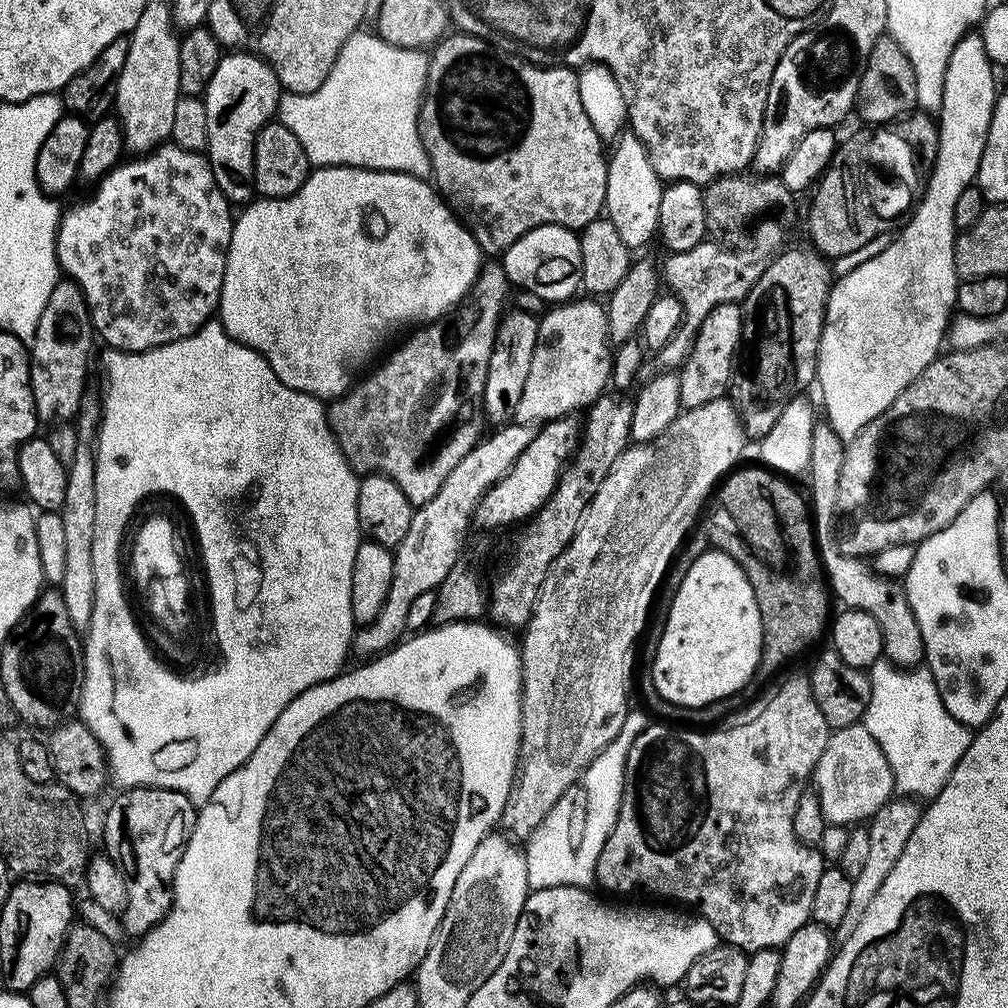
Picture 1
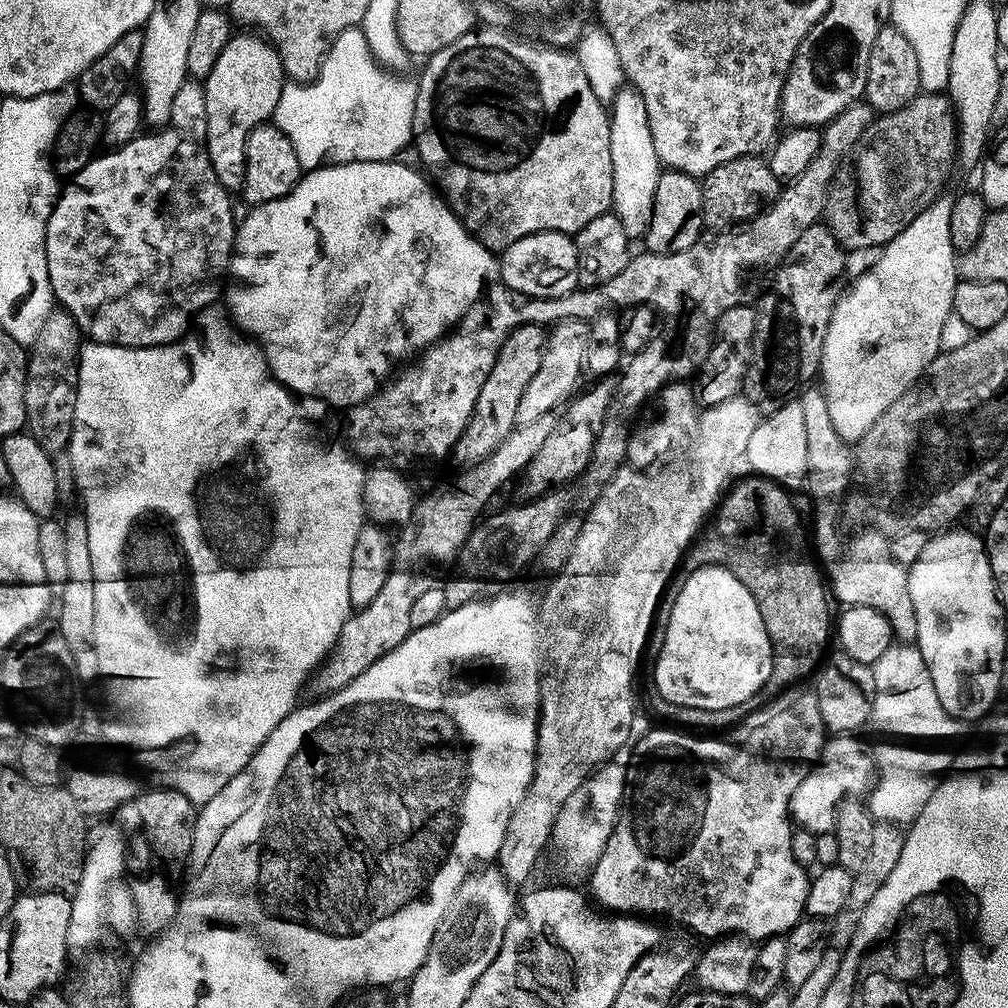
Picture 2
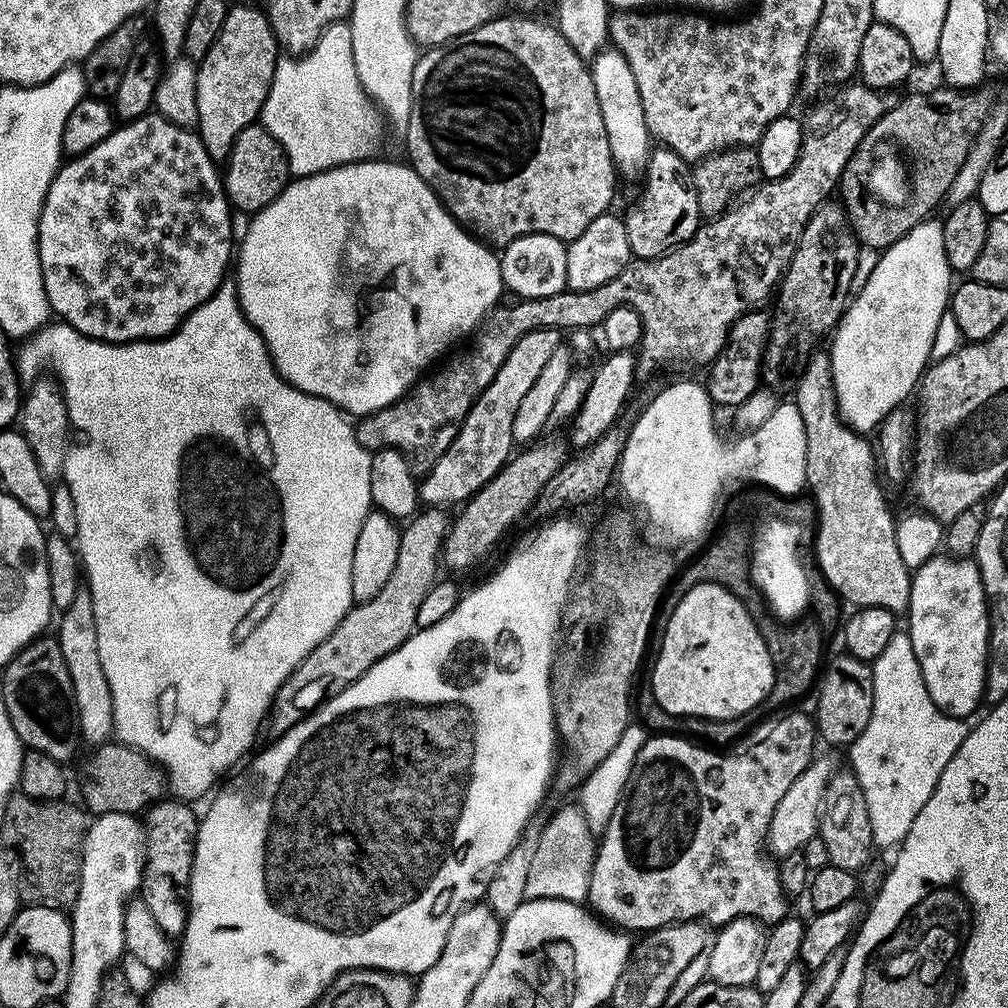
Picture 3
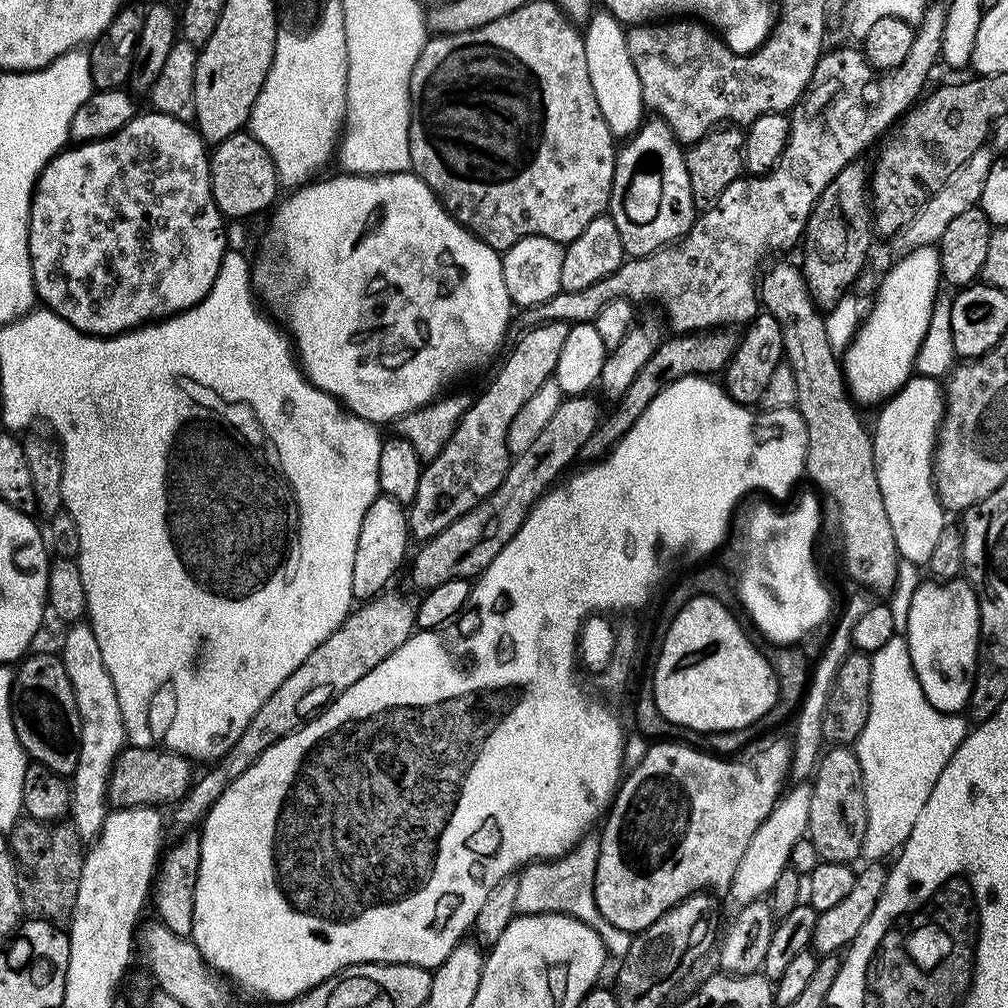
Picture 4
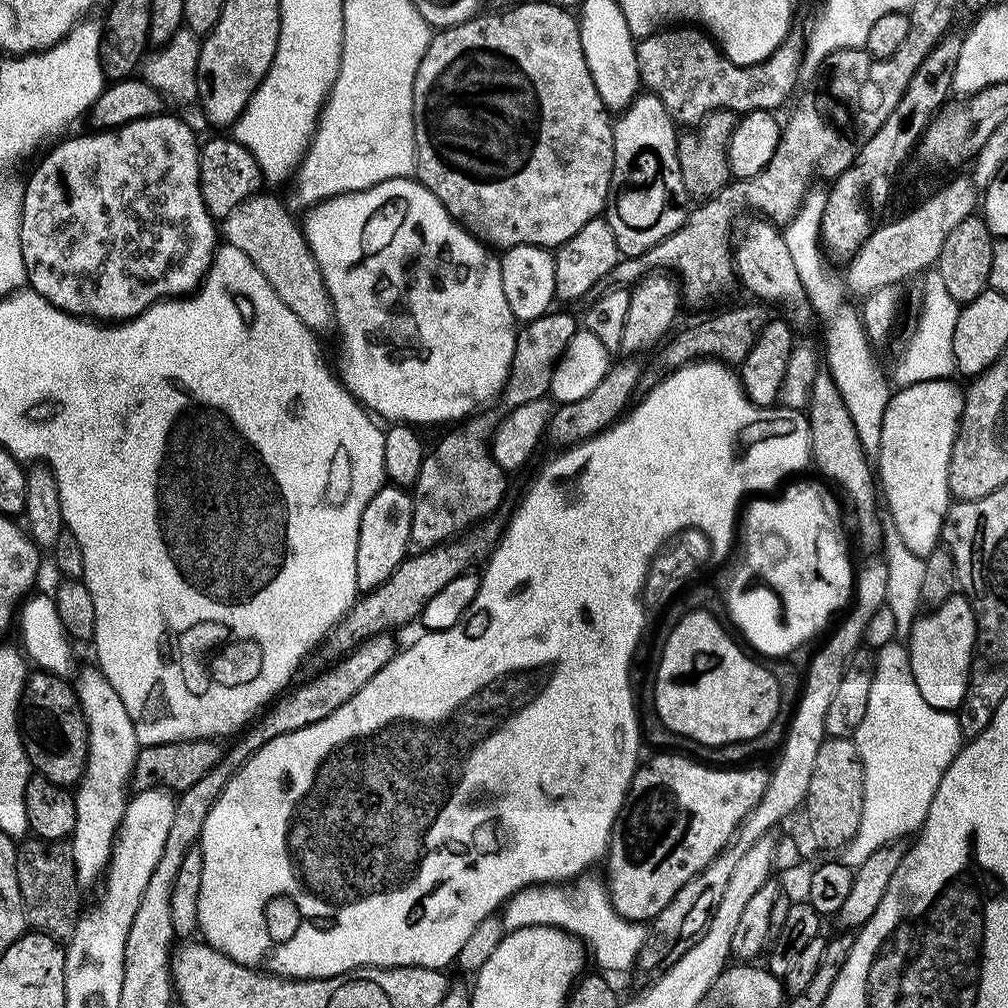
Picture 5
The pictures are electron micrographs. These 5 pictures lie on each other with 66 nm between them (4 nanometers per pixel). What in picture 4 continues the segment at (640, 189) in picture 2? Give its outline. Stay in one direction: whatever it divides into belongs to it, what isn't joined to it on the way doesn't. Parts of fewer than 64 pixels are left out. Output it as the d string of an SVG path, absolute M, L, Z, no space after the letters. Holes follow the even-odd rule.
M598 10L588 18L582 35L586 46L586 66L598 108L602 111L612 136L618 140L627 139L643 123L642 112L645 112L646 105L642 98L638 72L630 59L625 27L610 12Z

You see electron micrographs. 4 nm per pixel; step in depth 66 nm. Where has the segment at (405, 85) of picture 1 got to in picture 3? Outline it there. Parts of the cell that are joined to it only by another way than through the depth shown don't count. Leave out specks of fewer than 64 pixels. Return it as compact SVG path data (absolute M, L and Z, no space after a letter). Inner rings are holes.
M351 23L330 24L321 34L320 41L299 58L277 59L274 82L260 111L259 123L280 143L288 159L289 173L296 178L341 168L343 164L355 164L358 160L366 160L379 153L376 151L384 136L386 120L372 97L364 91L356 73Z

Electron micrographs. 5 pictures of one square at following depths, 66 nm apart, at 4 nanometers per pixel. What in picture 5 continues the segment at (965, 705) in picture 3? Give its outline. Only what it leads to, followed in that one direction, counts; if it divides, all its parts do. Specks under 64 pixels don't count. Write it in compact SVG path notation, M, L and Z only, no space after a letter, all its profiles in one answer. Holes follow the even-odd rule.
M953 594L937 608L925 611L912 625L912 633L906 641L906 647L910 658L910 670L914 674L914 682L918 682L918 690L922 690L922 698L926 698L930 706L941 708L943 712L959 709L966 694L968 671L972 668L972 652L976 649L976 615L968 597Z

